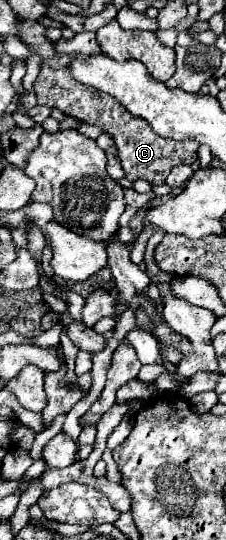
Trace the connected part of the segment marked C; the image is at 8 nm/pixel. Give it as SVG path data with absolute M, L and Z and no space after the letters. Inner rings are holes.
M23 22L19 36L25 44L35 48L35 54L43 58L41 72L33 84L37 94L37 104L47 104L51 108L55 106L67 116L73 116L81 122L89 122L93 126L99 126L103 132L109 132L115 138L117 156L131 182L147 180L153 186L161 186L161 182L167 178L173 166L193 164L197 160L197 148L199 148L197 142L189 142L189 140L175 142L171 138L161 138L159 134L153 132L153 128L145 120L129 114L129 110L125 110L125 106L121 106L113 96L105 92L97 92L91 86L77 82L69 70L71 56L51 56L53 44L45 38L45 28L41 22Z

